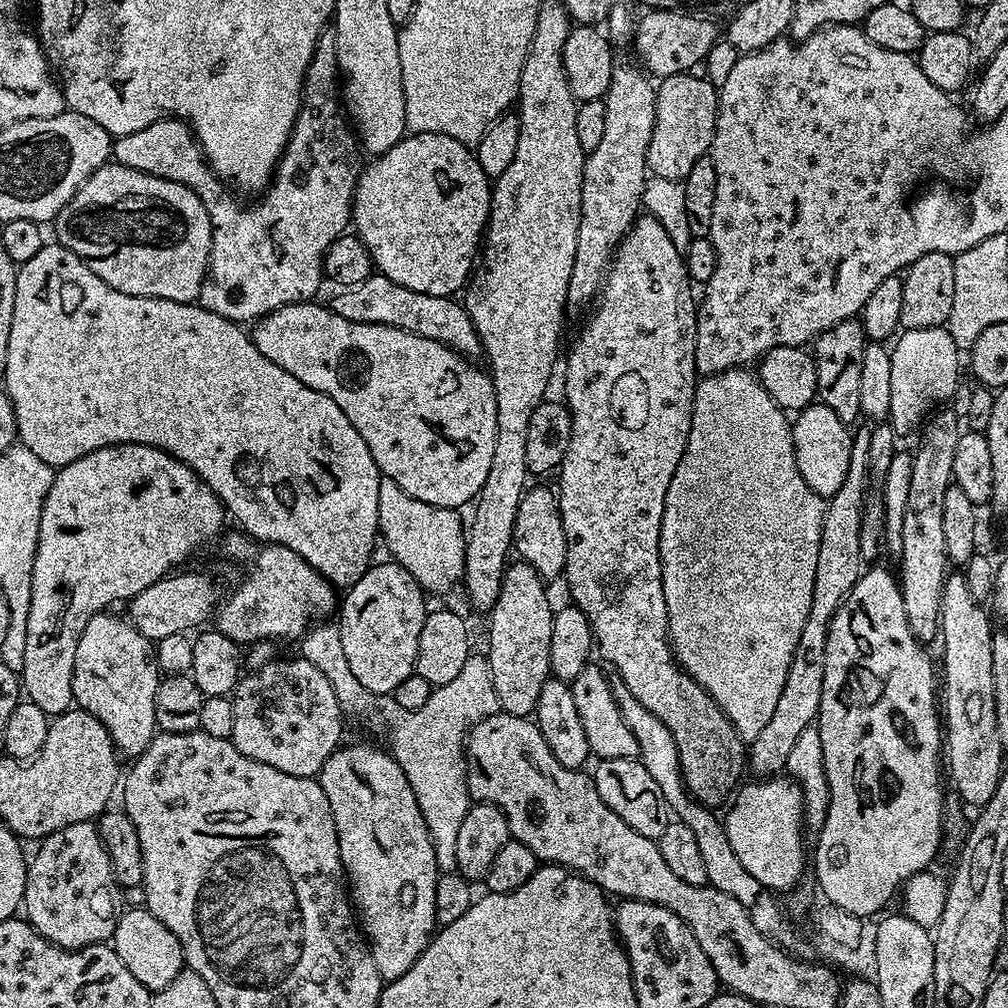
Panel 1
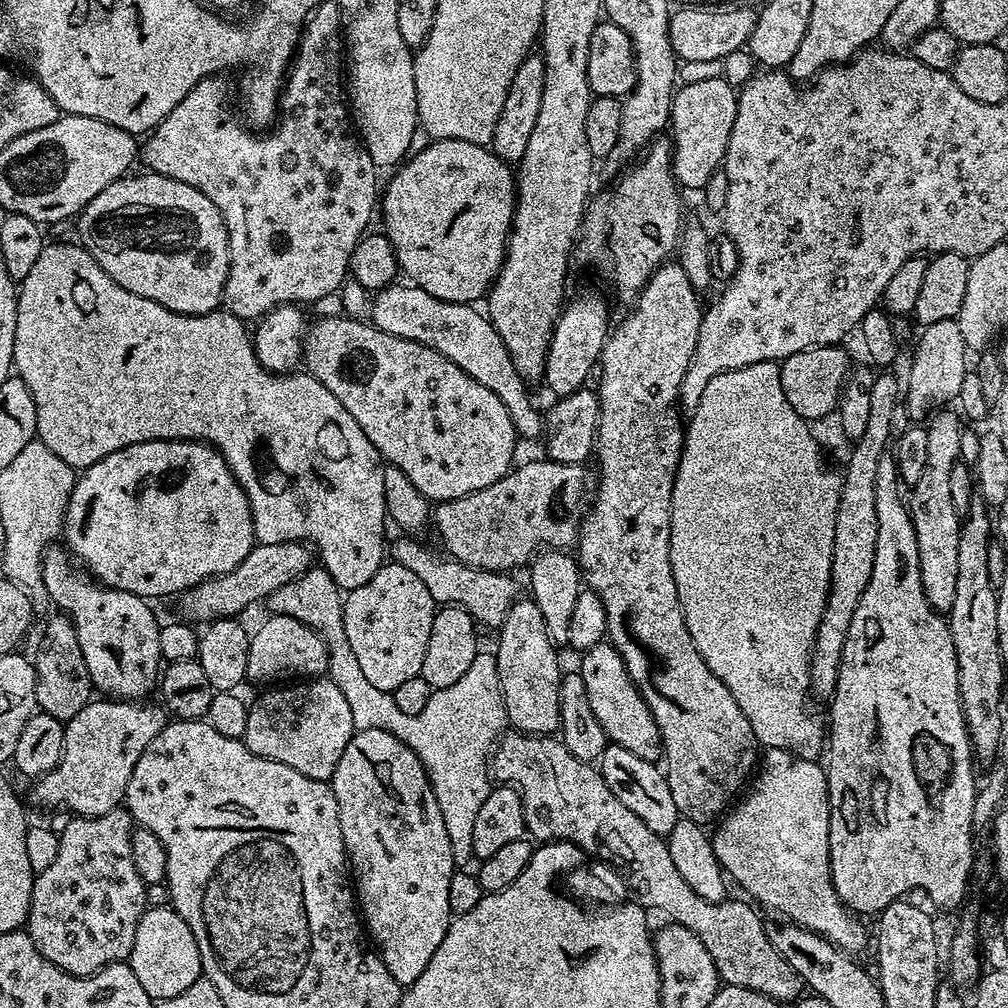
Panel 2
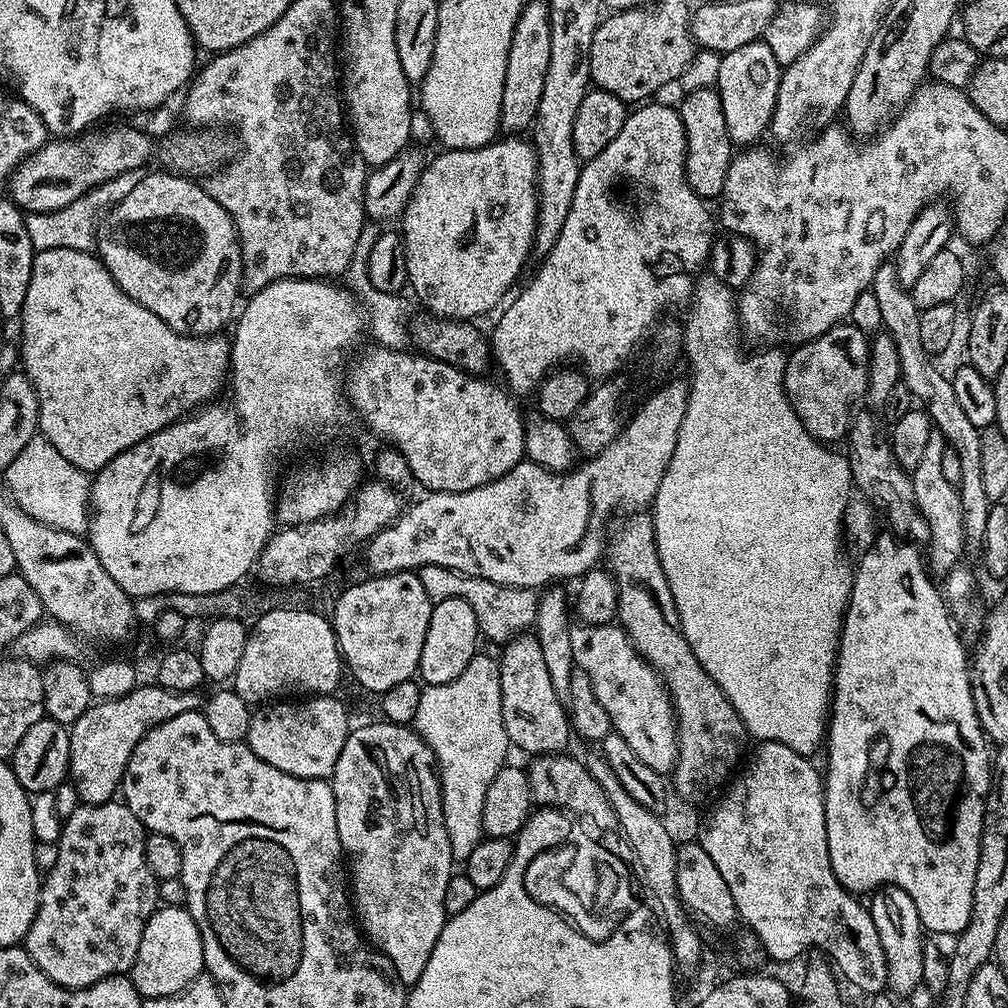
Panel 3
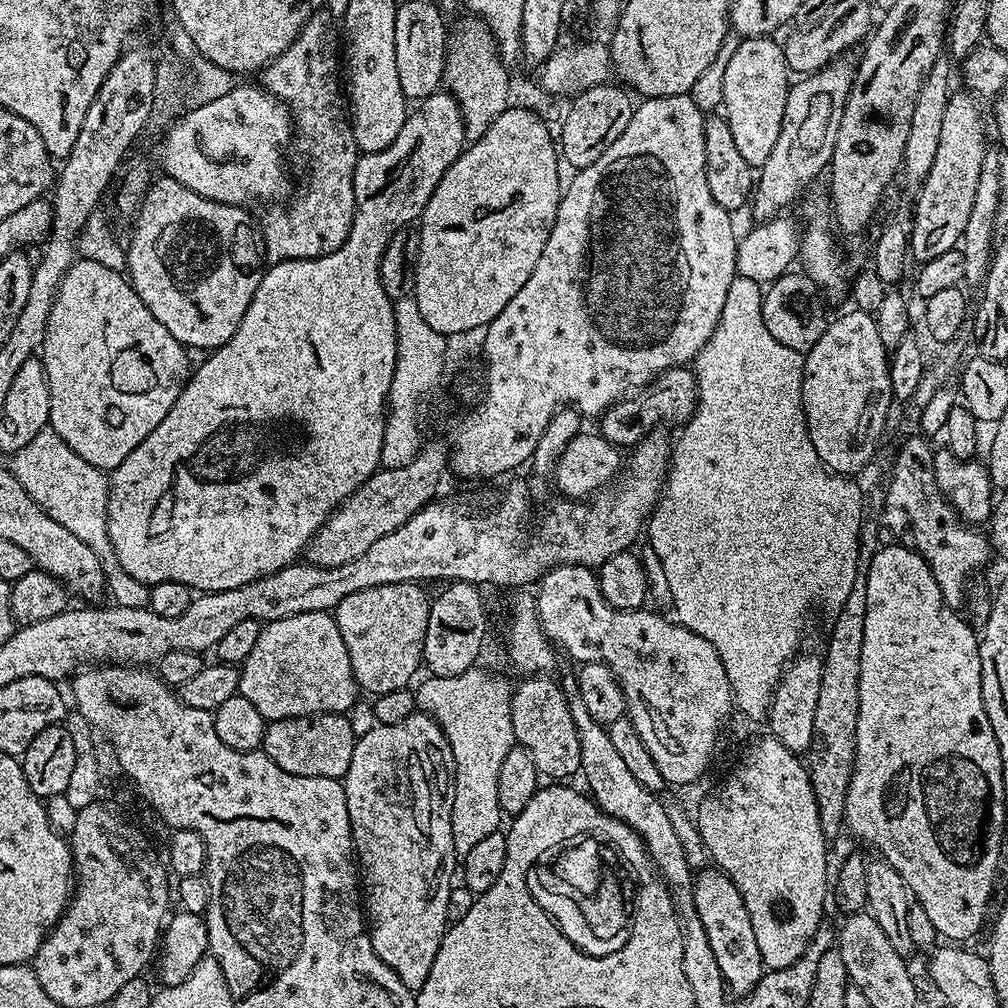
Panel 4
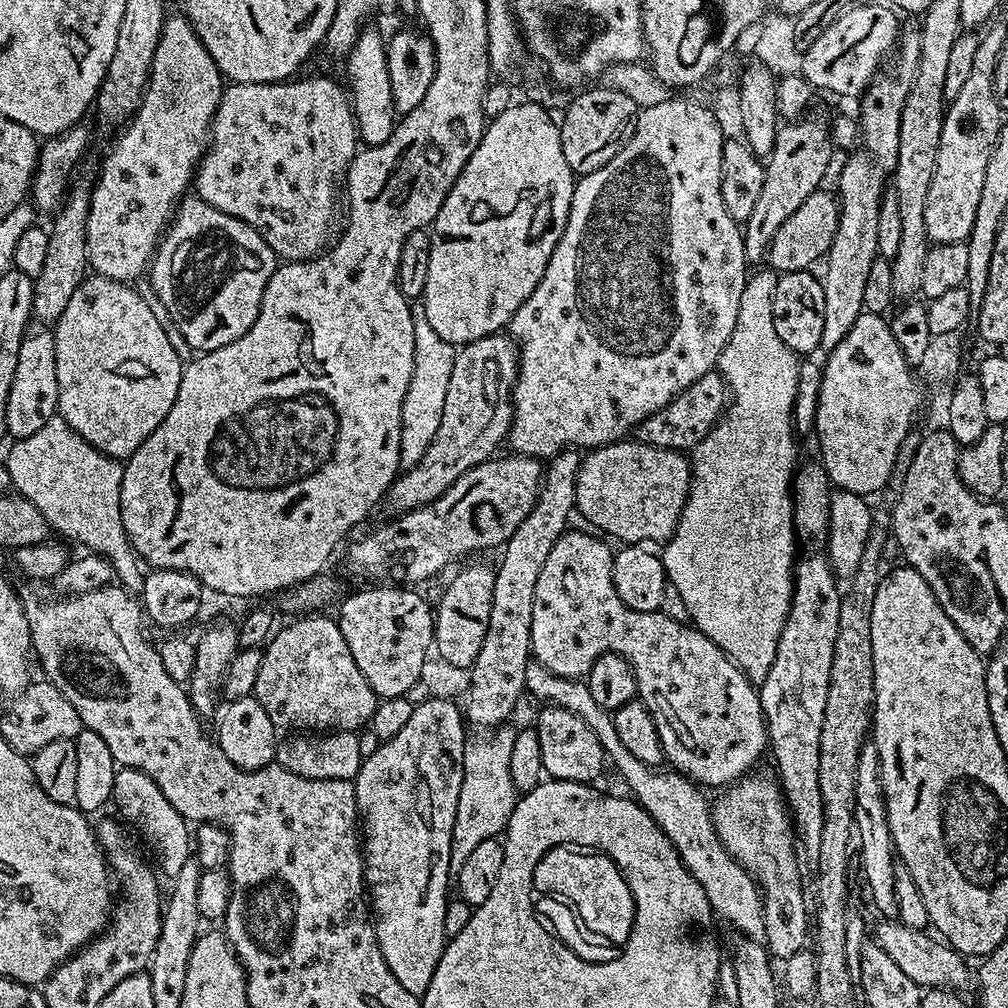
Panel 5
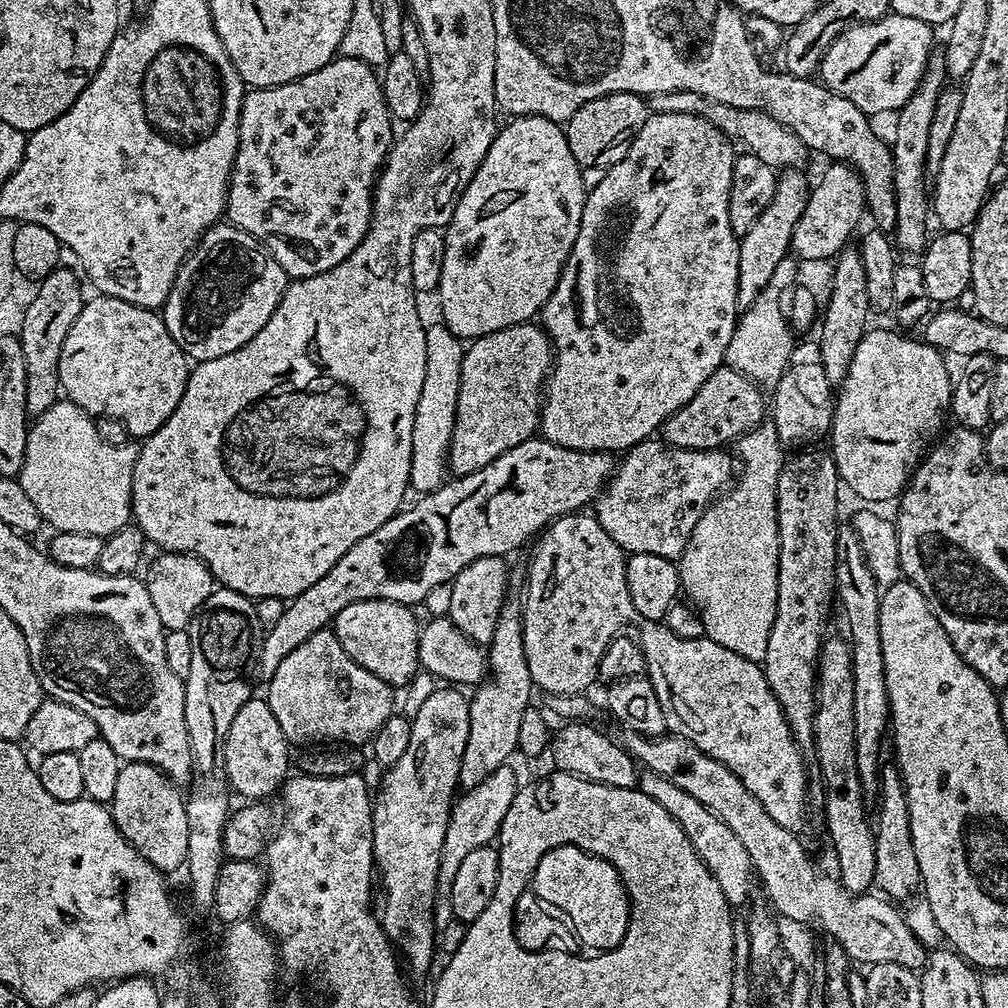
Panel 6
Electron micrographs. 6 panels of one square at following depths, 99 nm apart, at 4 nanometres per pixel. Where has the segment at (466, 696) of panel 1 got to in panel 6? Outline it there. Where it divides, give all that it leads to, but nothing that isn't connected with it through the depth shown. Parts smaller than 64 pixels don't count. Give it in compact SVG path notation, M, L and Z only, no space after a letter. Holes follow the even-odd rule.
M505 766L494 770L490 778L486 778L478 786L467 789L453 803L452 813L448 816L446 842L438 866L436 897L432 907L432 924L436 927L437 933L446 930L446 926L450 926L454 918L454 878L458 874L461 863L472 851L489 847L500 835L500 827L506 818L506 810L510 810L510 802L514 802L518 791L516 776L510 769L511 767Z

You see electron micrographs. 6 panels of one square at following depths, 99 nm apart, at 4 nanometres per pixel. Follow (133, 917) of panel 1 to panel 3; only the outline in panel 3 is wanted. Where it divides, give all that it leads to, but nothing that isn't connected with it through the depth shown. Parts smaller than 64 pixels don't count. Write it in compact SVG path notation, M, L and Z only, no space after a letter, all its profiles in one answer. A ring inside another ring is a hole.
M160 906L145 922L138 958L130 973L132 985L141 997L176 996L189 988L205 971L202 934L187 907Z

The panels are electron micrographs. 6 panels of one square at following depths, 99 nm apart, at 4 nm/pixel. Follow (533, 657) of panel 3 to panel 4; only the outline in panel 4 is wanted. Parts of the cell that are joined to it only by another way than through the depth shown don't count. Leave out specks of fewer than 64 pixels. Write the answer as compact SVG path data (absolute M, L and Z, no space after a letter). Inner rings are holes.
M541 674L521 679L520 685L512 688L512 725L516 744L526 749L541 777L552 782L564 782L567 776L576 776L580 771L580 747L578 730L570 718L568 703L559 683L549 675Z

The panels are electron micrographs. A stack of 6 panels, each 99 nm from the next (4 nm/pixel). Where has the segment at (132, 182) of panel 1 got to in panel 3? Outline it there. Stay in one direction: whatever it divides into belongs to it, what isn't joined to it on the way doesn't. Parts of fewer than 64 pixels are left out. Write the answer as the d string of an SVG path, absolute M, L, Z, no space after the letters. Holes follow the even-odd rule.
M167 170L155 171L145 174L142 182L138 182L122 202L112 205L106 220L116 224L116 229L105 240L103 237L99 241L99 259L103 260L114 282L131 300L158 314L158 318L162 318L162 322L174 331L184 336L223 333L228 319L230 324L237 311L236 299L242 296L244 283L242 250L234 222L195 179Z

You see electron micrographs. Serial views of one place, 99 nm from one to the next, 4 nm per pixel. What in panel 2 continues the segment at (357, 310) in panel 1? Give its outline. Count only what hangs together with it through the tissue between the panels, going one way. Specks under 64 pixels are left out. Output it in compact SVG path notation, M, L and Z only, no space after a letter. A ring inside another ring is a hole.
M411 282L400 283L388 284L371 297L366 316L372 325L386 334L430 346L430 350L454 362L454 366L474 378L478 386L486 386L486 390L490 390L490 394L497 396L498 402L506 406L521 441L532 440L535 436L537 439L542 432L541 409L532 405L528 397L529 385L518 374L502 338L494 330L487 315L481 309L479 312L472 304L446 302L442 298L434 298L434 294L426 294L426 290L417 288Z

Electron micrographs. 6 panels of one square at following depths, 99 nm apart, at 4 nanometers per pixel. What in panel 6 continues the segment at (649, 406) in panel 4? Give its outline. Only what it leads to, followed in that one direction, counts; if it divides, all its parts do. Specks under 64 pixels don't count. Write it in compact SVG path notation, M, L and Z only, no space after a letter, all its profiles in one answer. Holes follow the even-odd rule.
M731 366L716 368L714 374L710 374L710 378L702 382L698 394L694 394L694 398L690 398L686 406L674 410L670 418L666 418L662 425L664 443L682 450L711 452L747 436L750 430L761 427L763 420L760 419L766 416L764 396L760 393L760 388L757 381Z

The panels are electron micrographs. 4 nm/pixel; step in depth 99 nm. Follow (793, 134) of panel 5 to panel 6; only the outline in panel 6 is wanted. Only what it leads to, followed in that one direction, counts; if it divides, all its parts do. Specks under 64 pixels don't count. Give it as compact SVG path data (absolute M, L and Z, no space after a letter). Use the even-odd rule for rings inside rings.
M789 166L777 175L774 196L767 203L766 210L762 210L754 226L750 226L750 230L746 230L746 234L739 237L737 309L752 307L758 294L762 294L766 282L774 278L778 262L789 259L794 226L798 226L798 218L802 218L802 210L806 210L810 191L810 180L808 184L807 178L799 172L800 170L799 167Z

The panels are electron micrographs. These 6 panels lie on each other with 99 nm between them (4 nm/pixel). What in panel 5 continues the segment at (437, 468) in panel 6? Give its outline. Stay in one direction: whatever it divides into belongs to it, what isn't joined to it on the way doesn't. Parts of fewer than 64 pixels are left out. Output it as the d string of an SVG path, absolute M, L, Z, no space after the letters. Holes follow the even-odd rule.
M423 307L412 309L414 318L414 374L402 402L402 440L400 442L400 467L412 468L426 454L430 442L434 442L438 426L442 426L442 405L446 402L446 390L450 386L450 373L454 371L457 349L446 338L441 338L426 322Z

